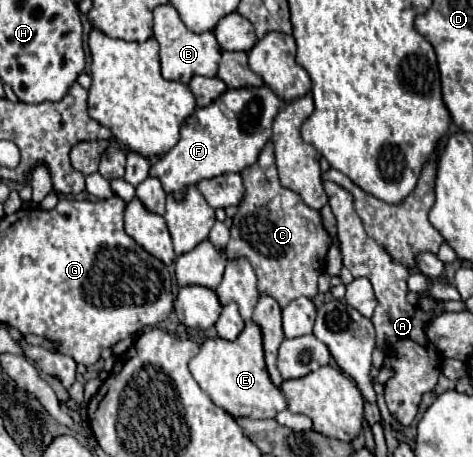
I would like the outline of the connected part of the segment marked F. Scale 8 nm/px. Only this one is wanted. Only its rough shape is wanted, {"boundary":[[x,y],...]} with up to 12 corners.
{"boundary":[[269,85],[197,107],[149,175],[181,193],[241,173],[271,137]]}

